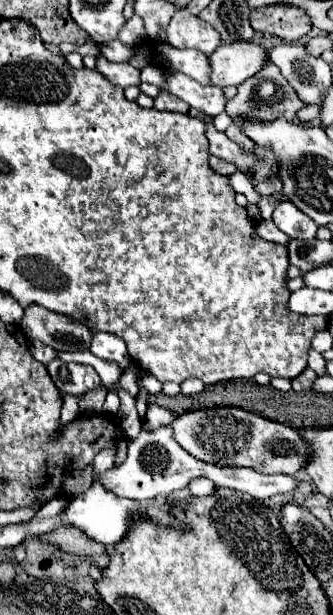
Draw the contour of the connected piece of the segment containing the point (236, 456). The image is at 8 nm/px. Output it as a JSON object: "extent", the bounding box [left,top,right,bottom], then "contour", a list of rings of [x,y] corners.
{"extent":[173,408,311,474],"contour":[[[211,408],[179,416],[173,424],[175,440],[195,458],[209,464],[247,466],[261,474],[295,474],[311,460],[311,444],[299,430],[267,420],[243,408]]]}

